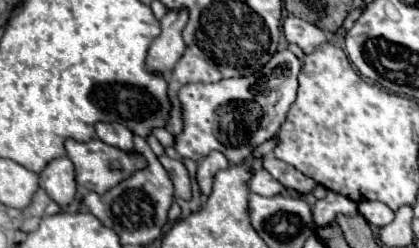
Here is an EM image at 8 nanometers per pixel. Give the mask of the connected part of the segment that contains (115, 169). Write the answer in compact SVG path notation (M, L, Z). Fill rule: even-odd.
M68 139L66 141L66 153L70 157L70 161L74 163L76 167L76 181L78 185L90 189L90 191L96 191L96 193L106 193L108 189L112 189L114 185L118 185L120 181L128 179L134 171L138 169L144 169L146 167L146 161L142 155L138 153L124 153L116 147L110 147L98 139L92 139L88 143L78 143L74 139Z

